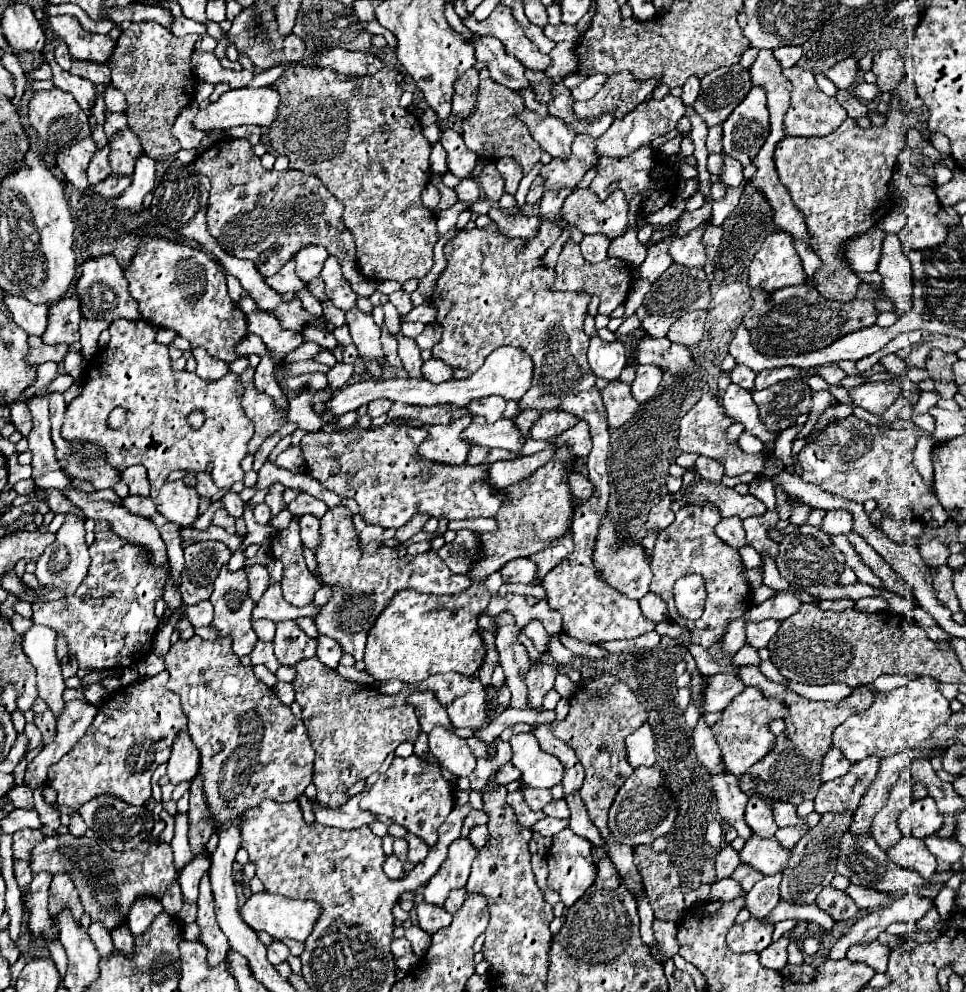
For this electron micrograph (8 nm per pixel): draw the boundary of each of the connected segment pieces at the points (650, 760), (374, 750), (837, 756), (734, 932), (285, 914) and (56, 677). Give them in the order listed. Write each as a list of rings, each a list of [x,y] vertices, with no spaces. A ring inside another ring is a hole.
[[[648,723],[640,725],[626,737],[626,759],[634,769],[654,765],[654,733]]]
[[[316,657],[304,659],[296,667],[296,703],[302,707],[304,725],[310,743],[316,751],[314,785],[318,789],[316,801],[330,809],[340,809],[348,801],[350,787],[364,777],[378,771],[380,763],[400,743],[414,743],[420,735],[420,723],[408,697],[414,691],[432,691],[442,707],[448,707],[456,697],[462,697],[472,687],[472,679],[460,673],[434,675],[420,683],[403,687],[400,693],[384,695],[372,687],[342,679],[336,669],[326,667]]]
[[[832,747],[824,757],[822,757],[822,763],[820,763],[820,779],[822,783],[826,781],[832,781],[840,775],[844,775],[848,769],[850,769],[850,761],[846,761],[846,757],[836,749]]]
[[[750,917],[744,923],[734,923],[726,933],[726,943],[734,953],[760,953],[772,943],[774,925],[766,921],[766,917]]]
[[[256,893],[246,899],[246,903],[240,907],[240,917],[246,925],[250,925],[254,931],[266,931],[274,939],[294,939],[294,941],[304,941],[314,925],[314,919],[318,917],[318,903],[314,901],[300,901],[300,899],[288,899],[282,895],[272,895],[272,893]]]
[[[32,625],[24,633],[24,653],[28,655],[30,663],[36,667],[36,685],[38,685],[38,697],[42,697],[48,703],[48,709],[54,713],[54,717],[62,715],[64,699],[62,691],[66,689],[60,663],[56,659],[56,633],[50,627]]]

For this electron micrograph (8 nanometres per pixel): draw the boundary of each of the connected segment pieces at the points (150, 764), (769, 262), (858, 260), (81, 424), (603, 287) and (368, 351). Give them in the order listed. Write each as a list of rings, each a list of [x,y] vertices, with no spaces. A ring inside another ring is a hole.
[[[162,671],[148,679],[138,679],[128,687],[120,687],[116,695],[108,697],[100,707],[94,723],[88,727],[88,733],[58,761],[48,769],[48,785],[58,793],[58,805],[68,805],[78,809],[82,803],[90,801],[100,793],[112,793],[126,803],[144,805],[150,795],[150,777],[160,763],[170,759],[170,749],[180,731],[186,729],[186,715],[178,703],[178,695],[168,691],[168,673]]]
[[[784,231],[768,235],[754,255],[748,275],[750,287],[760,287],[762,291],[776,291],[806,283],[806,273],[794,249],[792,237]]]
[[[874,225],[866,233],[856,235],[856,237],[842,243],[840,253],[842,253],[844,261],[848,263],[850,271],[854,271],[854,273],[876,271],[884,235],[886,233],[878,225]]]
[[[118,319],[118,321],[114,321],[114,323],[110,325],[110,335],[112,335],[110,343],[108,343],[104,349],[100,349],[98,353],[92,355],[92,359],[90,359],[88,365],[86,365],[86,373],[84,373],[84,391],[82,391],[80,397],[76,397],[76,399],[66,407],[66,417],[64,417],[64,425],[62,425],[62,437],[64,437],[64,439],[86,439],[86,441],[96,441],[96,443],[100,443],[100,445],[104,447],[106,455],[110,455],[110,463],[114,463],[114,467],[116,467],[118,471],[124,471],[124,469],[130,467],[130,465],[144,465],[146,471],[148,471],[150,485],[152,485],[154,491],[158,491],[158,489],[164,485],[168,473],[170,473],[170,471],[176,471],[176,469],[210,471],[214,483],[216,483],[220,489],[230,487],[230,485],[234,485],[236,481],[242,481],[244,471],[240,469],[240,461],[242,461],[244,455],[248,453],[248,441],[250,441],[250,437],[252,437],[254,425],[252,425],[252,421],[244,415],[244,409],[242,409],[242,405],[240,405],[240,399],[238,399],[238,393],[236,393],[236,375],[234,375],[234,373],[226,373],[226,375],[224,375],[222,379],[218,379],[218,381],[204,381],[204,379],[200,379],[196,373],[174,371],[172,365],[170,365],[168,347],[162,343],[152,341],[152,339],[156,337],[156,333],[157,328],[150,327],[150,323],[146,323],[144,319],[140,319],[140,321],[136,321],[136,323],[134,323],[134,321],[126,321],[126,319]],[[114,407],[124,407],[124,409],[128,411],[128,419],[126,419],[124,427],[120,427],[120,429],[116,429],[116,431],[106,427],[106,417],[108,417],[108,413],[110,413]],[[194,409],[200,409],[200,411],[206,413],[206,421],[204,421],[204,425],[202,425],[198,431],[194,431],[194,429],[186,423],[188,413],[194,411]]]
[[[568,239],[562,247],[562,253],[558,257],[558,265],[556,265],[556,289],[558,291],[584,291],[590,295],[598,295],[600,297],[600,307],[598,313],[600,315],[610,315],[620,303],[626,301],[628,291],[632,287],[632,267],[626,265],[622,259],[604,259],[602,263],[588,263],[582,253],[580,253],[580,245],[574,243],[572,239]]]
[[[358,307],[350,309],[346,313],[346,323],[350,327],[352,343],[358,347],[358,353],[364,361],[382,361],[386,359],[382,353],[382,343],[380,343],[380,327],[372,321],[372,315],[362,313]]]

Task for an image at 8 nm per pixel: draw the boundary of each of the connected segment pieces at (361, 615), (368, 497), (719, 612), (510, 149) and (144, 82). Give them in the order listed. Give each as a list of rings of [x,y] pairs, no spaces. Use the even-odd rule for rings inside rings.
[[[338,505],[328,509],[320,521],[322,541],[316,551],[320,581],[342,593],[324,605],[324,609],[314,617],[314,623],[318,627],[318,635],[336,639],[344,653],[350,653],[356,661],[360,661],[364,655],[368,629],[398,591],[414,589],[430,595],[458,595],[472,585],[472,579],[468,575],[454,575],[432,549],[422,555],[402,559],[398,559],[398,553],[392,547],[378,547],[378,543],[370,543],[366,549],[360,549],[350,519],[352,513],[344,505]]]
[[[386,423],[382,427],[308,433],[300,441],[306,473],[322,487],[340,497],[352,497],[360,507],[360,517],[368,525],[402,527],[414,515],[424,513],[434,519],[476,519],[496,517],[504,503],[504,493],[490,485],[490,465],[446,465],[418,455],[418,445],[428,431],[404,423]]]
[[[704,501],[702,505],[684,505],[676,513],[674,523],[658,535],[654,553],[652,553],[652,563],[650,563],[652,573],[654,573],[650,591],[656,593],[668,605],[670,621],[688,627],[692,631],[692,643],[702,645],[702,647],[714,645],[718,635],[722,635],[726,623],[742,617],[752,605],[748,583],[742,579],[744,565],[740,561],[738,549],[728,547],[726,543],[722,543],[722,539],[714,535],[714,525],[718,523],[718,519],[720,519],[718,507],[714,507],[714,503],[710,501]],[[688,573],[698,573],[706,581],[706,607],[704,607],[702,617],[696,621],[690,621],[678,615],[678,609],[672,597],[674,581]]]
[[[482,79],[478,85],[478,101],[476,101],[476,111],[464,119],[462,123],[462,137],[464,143],[470,151],[474,151],[480,159],[494,161],[502,157],[512,157],[516,163],[522,165],[524,175],[530,173],[530,169],[540,163],[542,149],[538,143],[530,137],[528,127],[520,121],[520,113],[524,107],[524,99],[518,91],[506,89],[492,79]]]
[[[132,23],[122,31],[116,47],[108,59],[112,71],[112,87],[126,95],[126,115],[130,131],[140,139],[146,155],[158,159],[162,155],[176,155],[180,143],[172,137],[170,129],[178,113],[194,97],[194,75],[190,71],[190,57],[198,35],[176,37],[158,23]]]

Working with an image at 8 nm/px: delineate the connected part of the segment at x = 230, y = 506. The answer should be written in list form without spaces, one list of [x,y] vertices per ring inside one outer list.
[[[226,493],[222,497],[224,501],[224,509],[232,515],[232,517],[242,517],[242,511],[244,511],[244,501],[240,499],[238,493]]]

